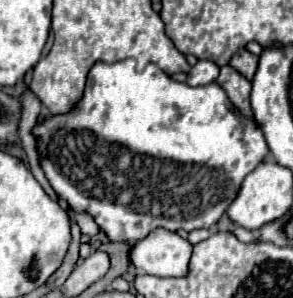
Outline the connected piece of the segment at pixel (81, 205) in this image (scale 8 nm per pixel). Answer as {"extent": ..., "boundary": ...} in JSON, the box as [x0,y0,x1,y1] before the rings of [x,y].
{"extent":[33,58,269,244],"boundary":[[[133,58],[119,60],[119,62],[113,62],[113,64],[95,62],[95,66],[87,74],[87,84],[85,84],[83,96],[73,106],[73,110],[69,110],[67,114],[49,114],[41,122],[35,124],[33,136],[35,136],[35,146],[37,146],[37,152],[39,152],[39,164],[45,172],[45,176],[47,176],[49,184],[53,186],[53,190],[63,200],[67,200],[69,206],[75,212],[87,212],[89,216],[93,216],[93,220],[101,226],[101,230],[107,234],[107,238],[111,242],[123,242],[125,240],[129,244],[137,244],[147,234],[151,234],[155,228],[165,228],[165,230],[171,230],[171,232],[177,232],[179,228],[183,228],[187,232],[197,230],[197,228],[211,228],[223,216],[223,212],[229,208],[229,204],[235,200],[237,188],[241,186],[241,180],[249,172],[253,172],[253,168],[259,162],[263,162],[265,156],[269,154],[265,136],[253,120],[243,118],[233,108],[233,104],[229,104],[229,98],[225,96],[225,92],[219,84],[213,82],[213,84],[207,84],[207,86],[191,88],[187,84],[171,80],[155,64],[147,64],[141,72],[135,66],[137,66],[137,62]]]}

